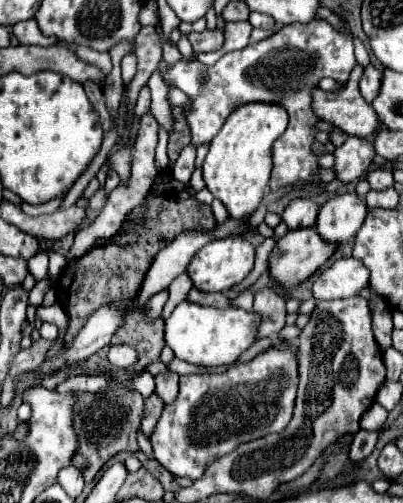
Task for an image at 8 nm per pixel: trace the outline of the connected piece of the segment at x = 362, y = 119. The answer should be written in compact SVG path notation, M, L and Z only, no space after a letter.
M357 65L341 91L325 93L317 89L313 95L313 111L317 111L323 121L333 123L347 135L369 139L379 131L379 119L359 91L361 75L363 67Z

